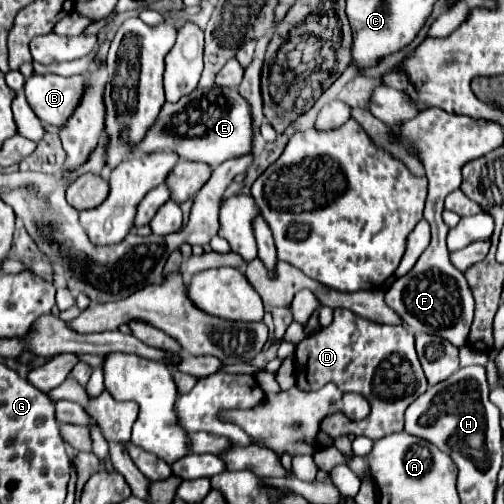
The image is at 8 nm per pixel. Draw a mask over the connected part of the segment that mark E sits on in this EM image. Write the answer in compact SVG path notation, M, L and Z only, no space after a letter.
M198 87L192 95L182 97L178 103L166 103L156 123L146 133L144 141L136 147L136 153L152 153L168 149L180 153L188 161L204 161L212 167L226 159L250 155L254 147L254 125L250 103L230 87Z

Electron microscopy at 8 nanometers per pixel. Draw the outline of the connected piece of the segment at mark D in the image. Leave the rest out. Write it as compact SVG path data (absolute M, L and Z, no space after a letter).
M334 309L334 321L306 337L296 347L296 387L318 391L332 381L342 393L354 391L368 399L372 413L362 421L350 421L344 413L328 415L320 429L332 439L342 435L364 435L372 441L404 429L404 409L428 389L422 365L414 349L414 335L406 327L382 325L356 317L348 309Z

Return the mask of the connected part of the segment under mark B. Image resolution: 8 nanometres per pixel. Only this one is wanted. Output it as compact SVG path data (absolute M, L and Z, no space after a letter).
M32 75L26 79L24 91L32 111L48 125L64 127L68 117L80 105L88 87L88 75Z

